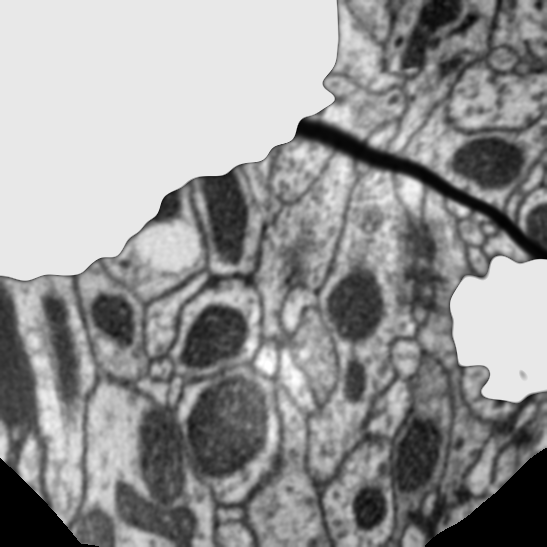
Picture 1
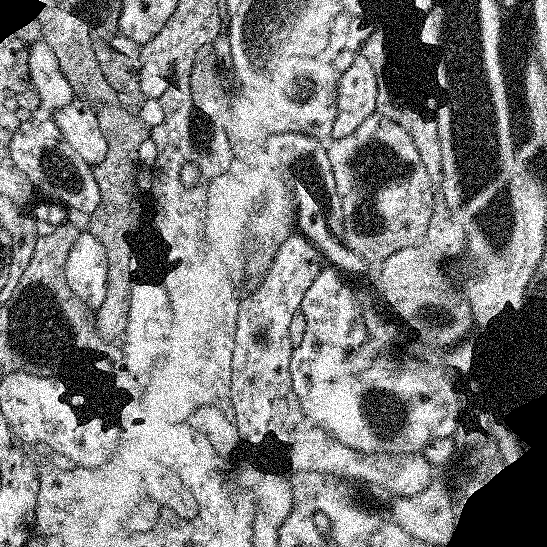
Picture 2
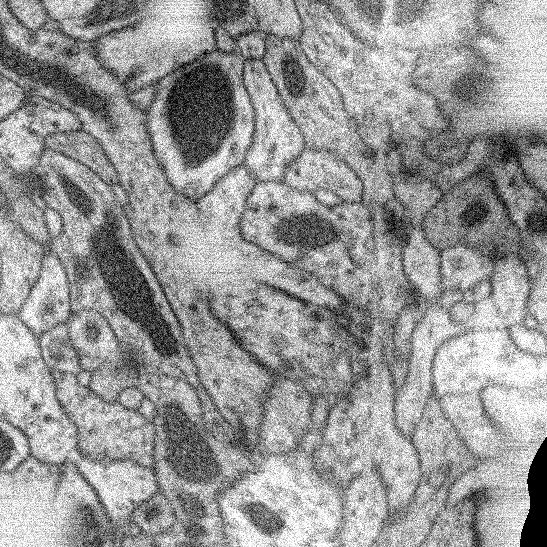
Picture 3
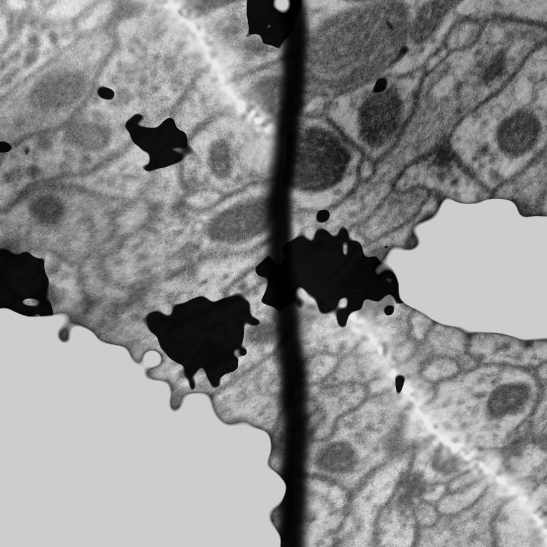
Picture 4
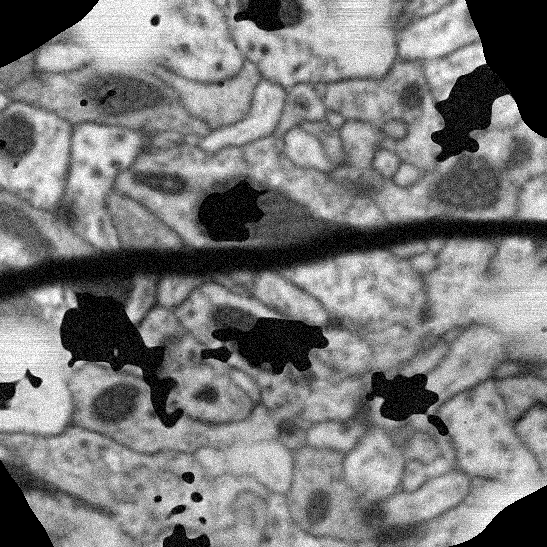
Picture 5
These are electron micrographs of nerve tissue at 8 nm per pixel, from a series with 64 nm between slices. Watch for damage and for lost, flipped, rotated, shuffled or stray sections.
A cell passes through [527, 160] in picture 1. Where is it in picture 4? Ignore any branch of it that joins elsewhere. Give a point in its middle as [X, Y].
[360, 447]

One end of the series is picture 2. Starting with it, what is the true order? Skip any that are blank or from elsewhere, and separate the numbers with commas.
2, 1, 4, 5, 3

